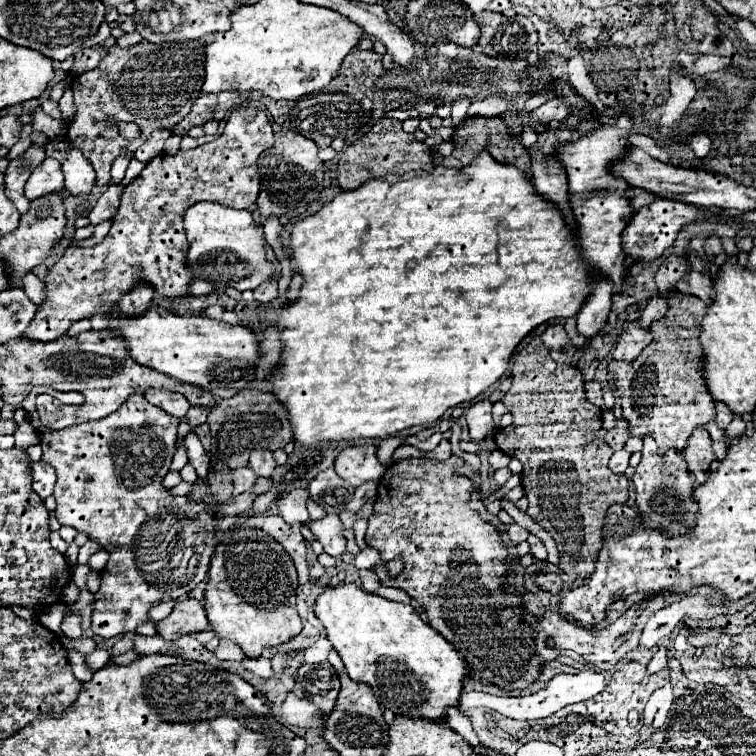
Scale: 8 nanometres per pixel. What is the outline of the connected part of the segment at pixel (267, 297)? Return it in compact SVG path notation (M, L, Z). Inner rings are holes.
M268 281L268 283L260 285L260 287L254 291L254 301L258 301L260 305L272 303L272 301L276 299L276 295L278 295L276 287L278 287L278 283L274 283L274 281Z

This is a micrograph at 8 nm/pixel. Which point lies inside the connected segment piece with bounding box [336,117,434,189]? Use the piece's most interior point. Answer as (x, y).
(387, 148)

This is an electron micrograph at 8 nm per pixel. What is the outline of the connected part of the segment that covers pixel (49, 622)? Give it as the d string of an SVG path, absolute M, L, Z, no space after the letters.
M56 603L56 605L52 605L46 613L40 615L40 623L42 623L44 627L48 627L52 633L60 635L60 633L62 633L62 631L60 631L60 623L62 623L62 619L64 619L64 615L66 615L68 611L70 611L68 605Z

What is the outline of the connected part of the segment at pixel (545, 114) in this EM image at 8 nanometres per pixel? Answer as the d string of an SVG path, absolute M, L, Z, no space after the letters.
M552 99L552 101L544 103L542 107L538 107L536 111L532 111L530 119L538 121L538 123L548 123L552 119L564 121L568 115L570 115L570 105L564 99Z

